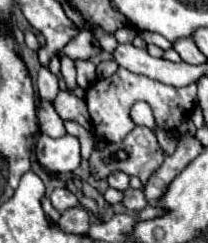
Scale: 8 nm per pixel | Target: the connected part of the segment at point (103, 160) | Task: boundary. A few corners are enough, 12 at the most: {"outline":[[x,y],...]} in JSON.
{"outline":[[149,127],[93,151],[99,179],[119,169],[145,185],[165,153]]}

